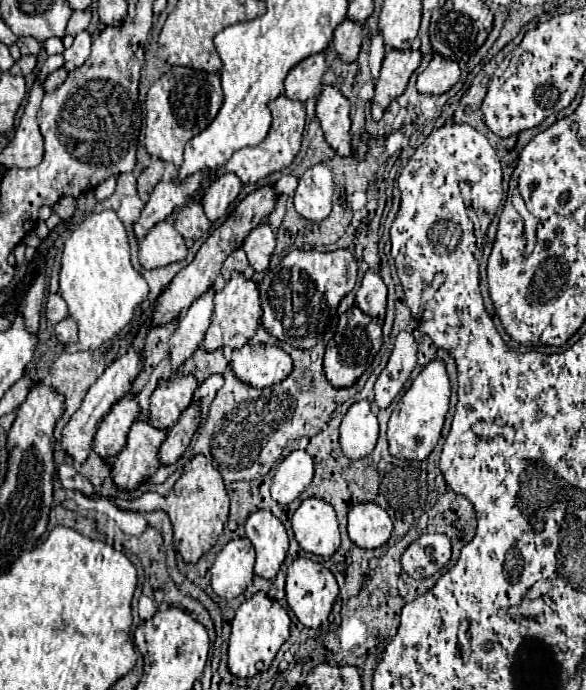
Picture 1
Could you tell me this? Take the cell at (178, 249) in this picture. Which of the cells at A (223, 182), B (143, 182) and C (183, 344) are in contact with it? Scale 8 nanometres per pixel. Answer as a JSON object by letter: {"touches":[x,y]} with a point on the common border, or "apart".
{"A":"apart","B":"apart","C":"apart"}

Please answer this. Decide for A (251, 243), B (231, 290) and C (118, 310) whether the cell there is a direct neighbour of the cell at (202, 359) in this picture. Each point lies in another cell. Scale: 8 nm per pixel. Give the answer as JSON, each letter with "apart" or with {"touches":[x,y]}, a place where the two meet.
{"A":"apart","B":{"touches":[210,351]},"C":"apart"}

